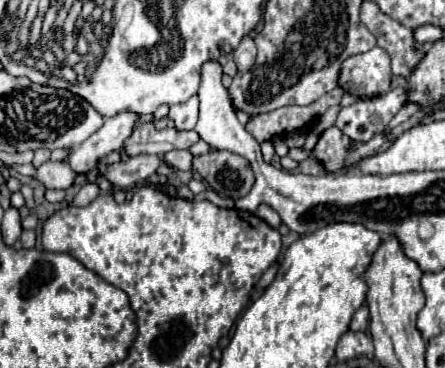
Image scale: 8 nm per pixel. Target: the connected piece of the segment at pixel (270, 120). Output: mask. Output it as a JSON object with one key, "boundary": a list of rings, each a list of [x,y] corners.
{"boundary":[[[337,87],[311,105],[305,105],[305,107],[287,105],[287,107],[269,111],[269,113],[253,115],[249,119],[249,123],[245,125],[245,129],[259,141],[285,139],[285,137],[289,137],[291,133],[297,133],[297,131],[309,133],[315,127],[315,123],[319,121],[319,117],[331,105],[337,105],[343,95],[345,95],[345,89]]]}

